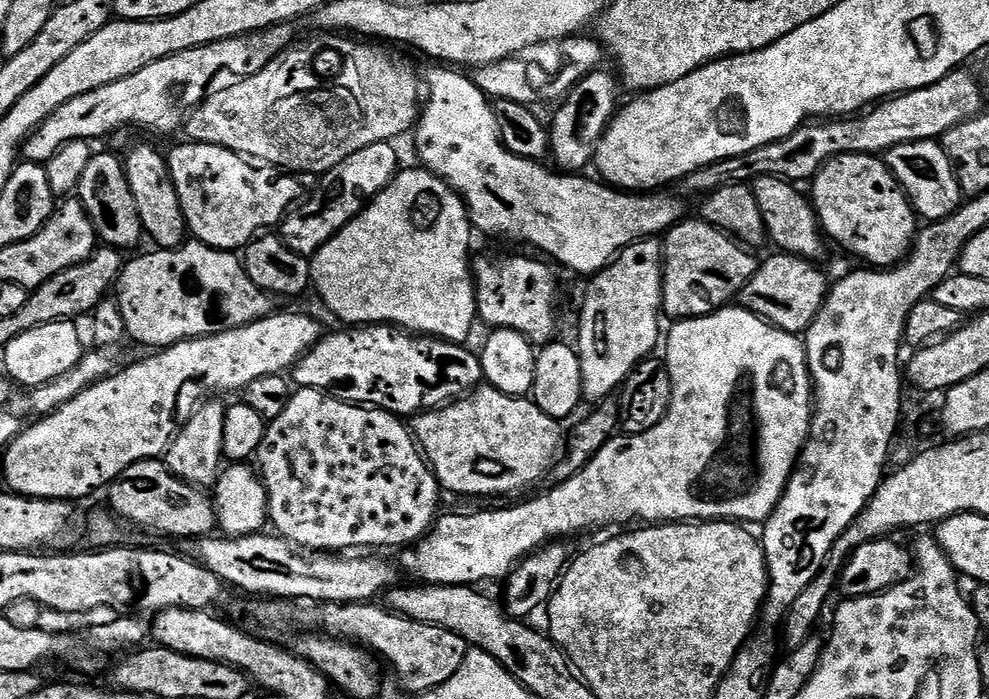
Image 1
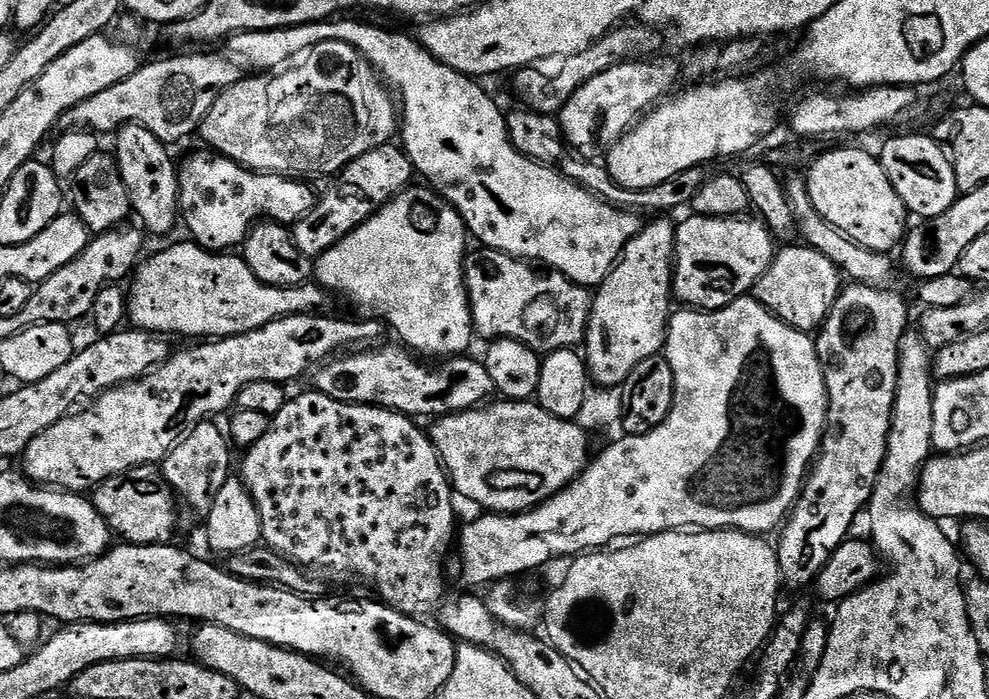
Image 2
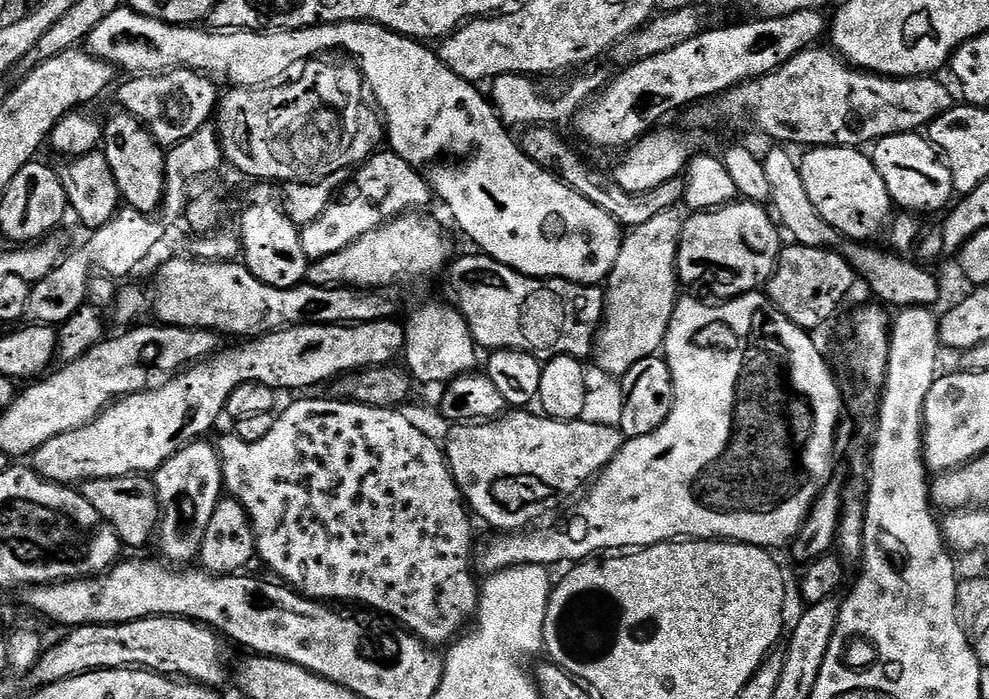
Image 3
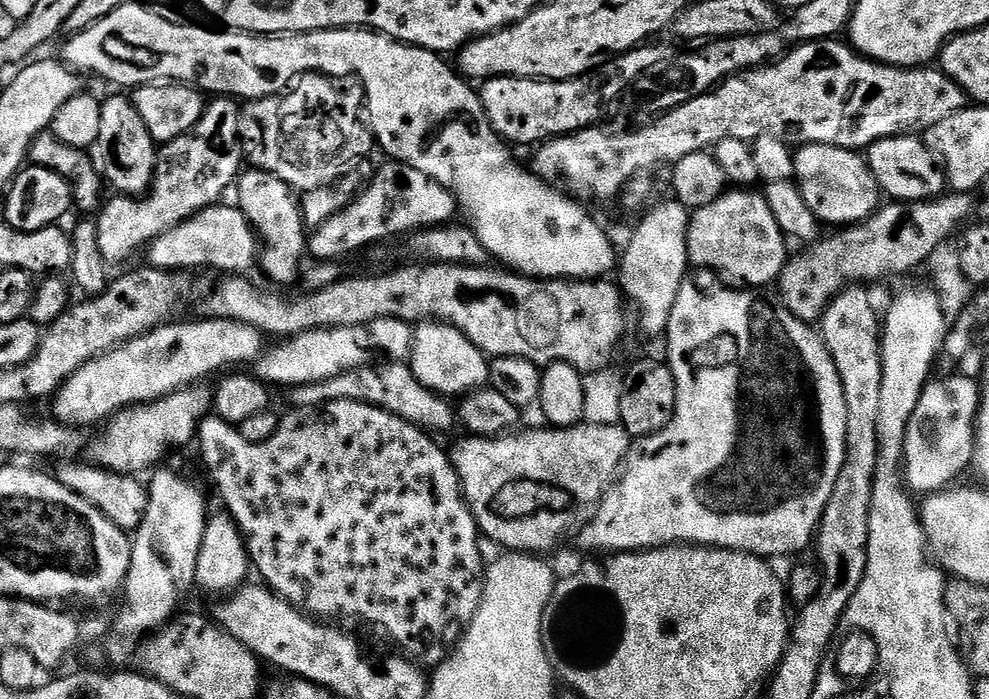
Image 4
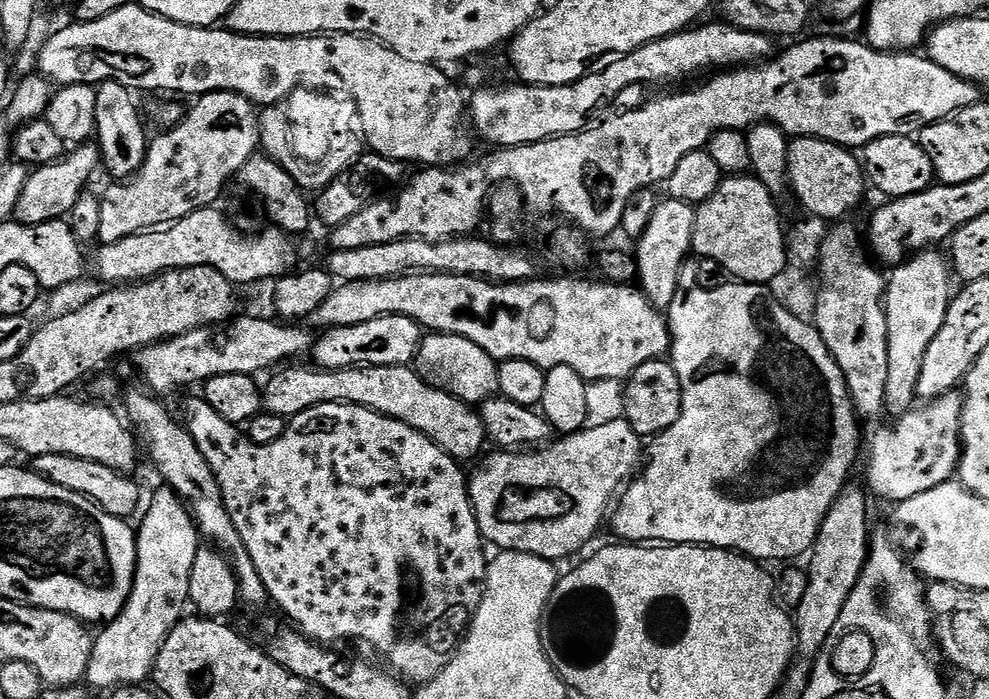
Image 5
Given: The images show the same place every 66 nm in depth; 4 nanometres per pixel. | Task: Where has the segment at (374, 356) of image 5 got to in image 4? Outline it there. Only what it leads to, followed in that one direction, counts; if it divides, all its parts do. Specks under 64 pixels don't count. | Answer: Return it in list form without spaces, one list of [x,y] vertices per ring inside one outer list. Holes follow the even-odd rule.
[[[382,318],[362,326],[319,328],[303,332],[291,338],[281,339],[273,346],[265,347],[260,359],[255,361],[254,372],[269,386],[288,384],[317,384],[326,378],[334,378],[355,368],[367,368],[381,362],[404,362],[412,354],[413,325],[404,320]]]

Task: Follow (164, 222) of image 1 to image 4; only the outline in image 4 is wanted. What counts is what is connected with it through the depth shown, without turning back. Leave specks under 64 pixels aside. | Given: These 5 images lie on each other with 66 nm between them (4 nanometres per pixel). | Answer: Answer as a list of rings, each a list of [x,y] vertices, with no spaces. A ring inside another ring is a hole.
[[[131,95],[108,96],[100,100],[102,123],[98,129],[98,138],[94,145],[94,156],[102,169],[103,179],[117,193],[141,197],[152,187],[156,173],[157,141],[148,132],[142,114],[134,106]]]

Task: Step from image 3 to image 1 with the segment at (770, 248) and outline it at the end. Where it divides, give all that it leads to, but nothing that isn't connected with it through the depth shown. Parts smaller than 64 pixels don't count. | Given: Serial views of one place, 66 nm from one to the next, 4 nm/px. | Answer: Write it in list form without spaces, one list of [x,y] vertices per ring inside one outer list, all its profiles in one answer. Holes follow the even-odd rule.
[[[685,218],[679,224],[669,228],[662,240],[664,250],[664,306],[665,317],[672,316],[673,321],[692,320],[695,316],[709,316],[721,308],[729,307],[739,297],[741,290],[750,282],[756,272],[758,260],[735,236],[716,228],[699,218]]]

